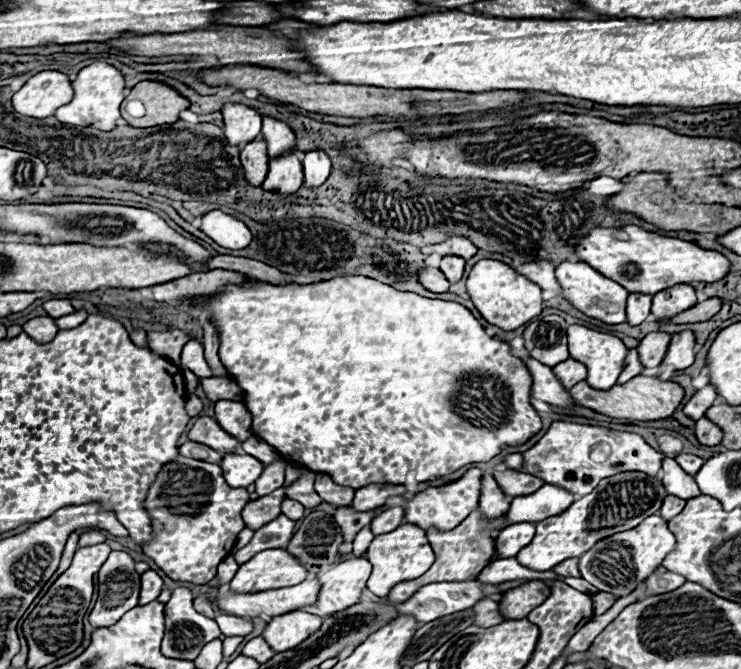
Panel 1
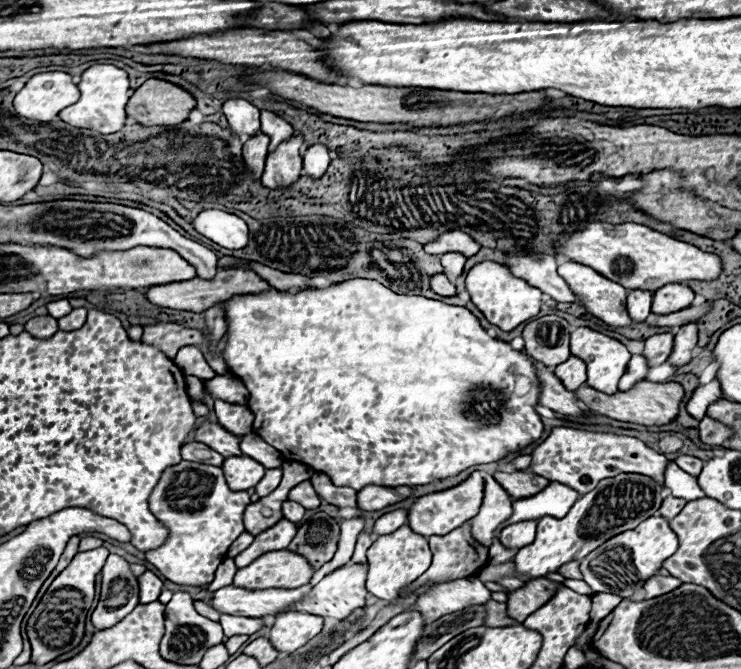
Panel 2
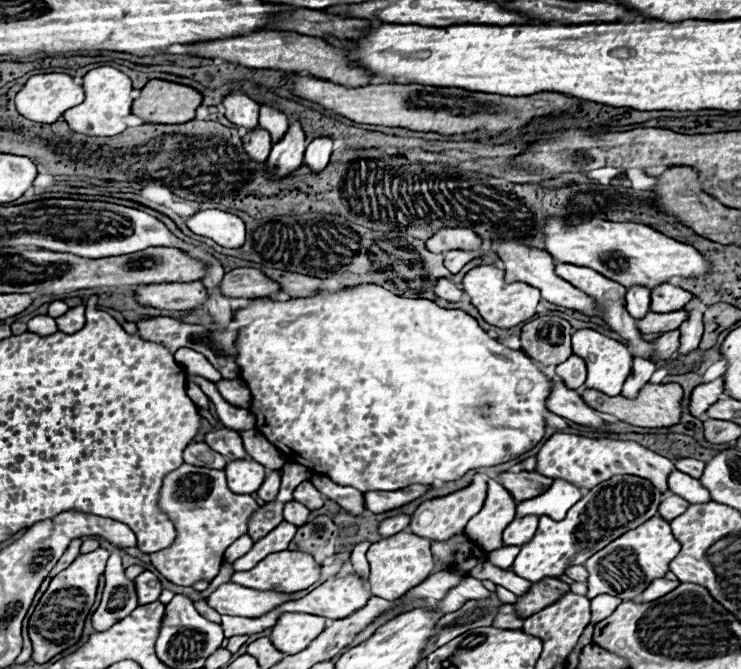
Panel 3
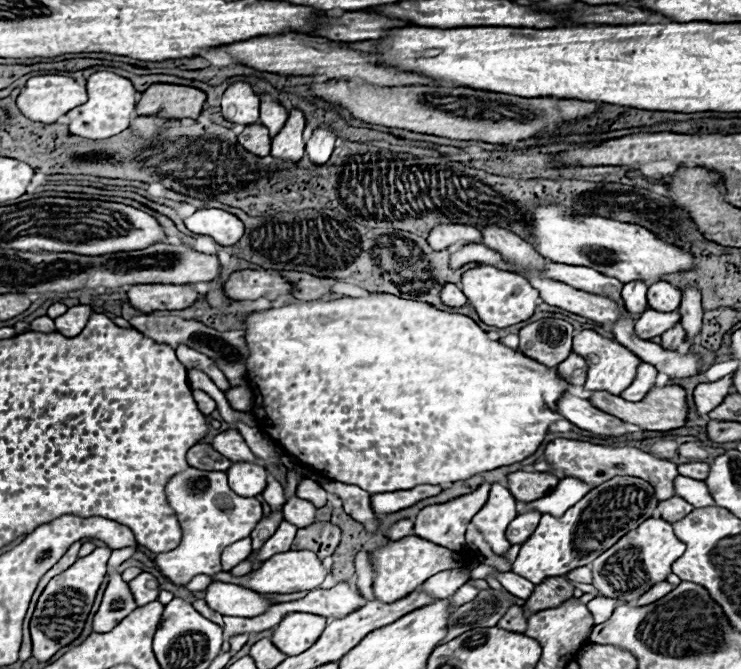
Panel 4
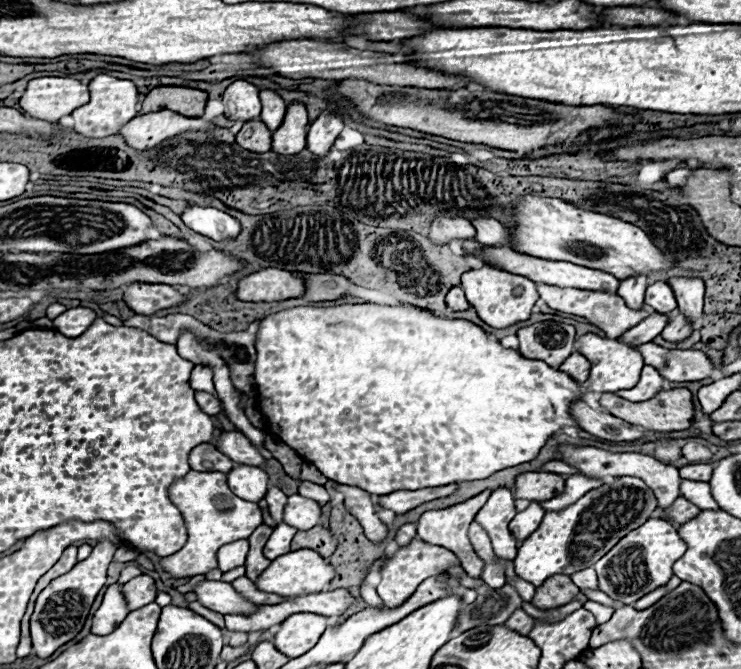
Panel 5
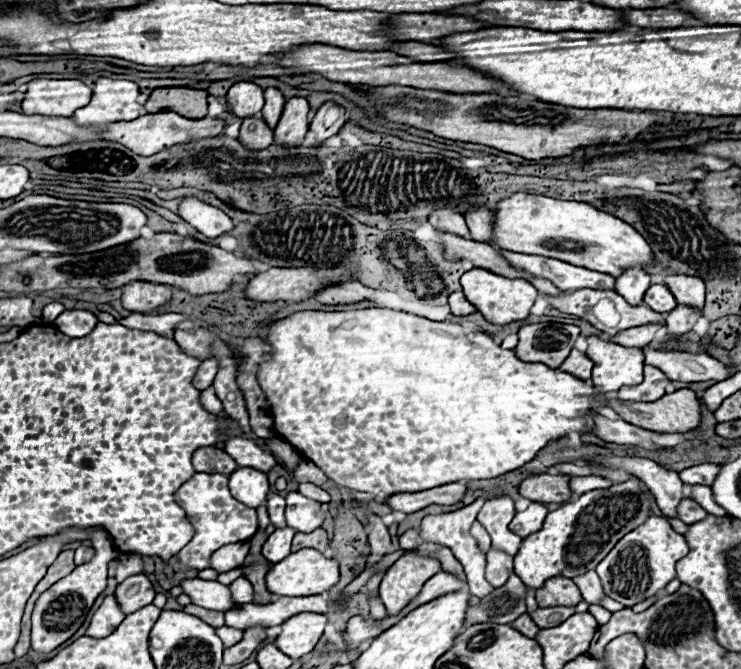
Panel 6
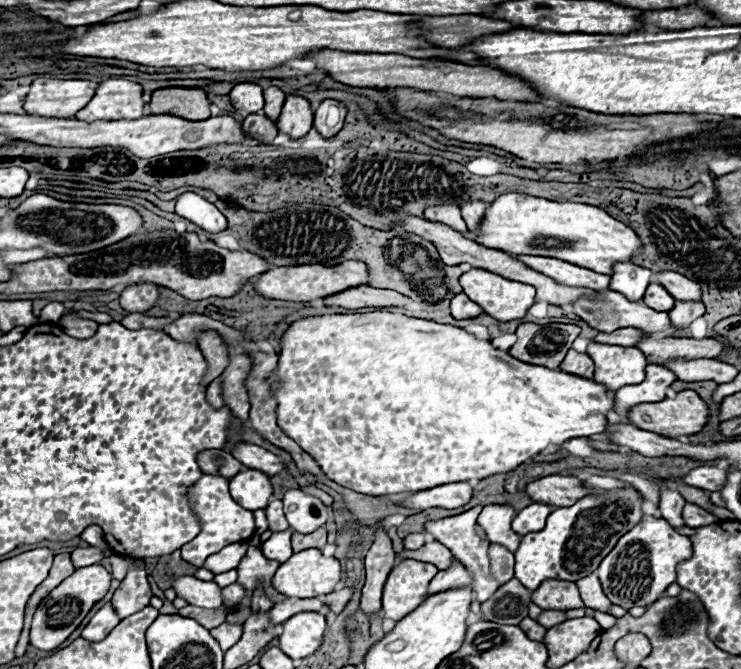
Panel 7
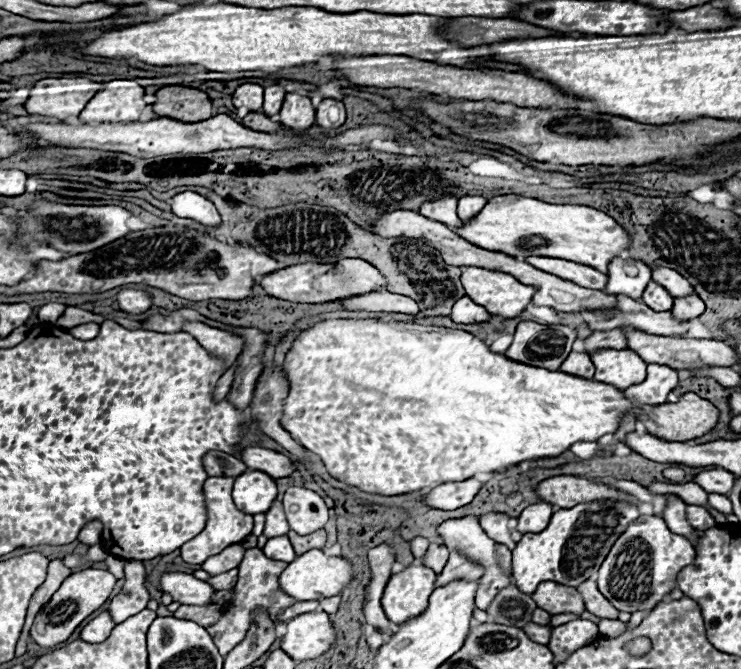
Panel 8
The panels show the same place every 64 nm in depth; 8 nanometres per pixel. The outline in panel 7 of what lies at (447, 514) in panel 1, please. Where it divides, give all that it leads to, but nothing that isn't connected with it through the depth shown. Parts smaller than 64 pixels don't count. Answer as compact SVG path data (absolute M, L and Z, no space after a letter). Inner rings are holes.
M474 506L468 512L462 512L462 514L456 514L456 516L428 520L424 524L424 528L426 528L426 534L428 536L432 536L434 540L438 540L446 548L450 548L450 552L454 554L454 558L460 560L466 566L466 570L472 574L472 584L470 584L472 586L472 592L474 592L474 596L476 596L478 602L484 602L484 600L488 600L488 596L492 596L492 592L496 592L496 588L500 584L490 576L490 560L488 560L488 546L490 546L490 542L482 540L474 532L474 526L476 526L476 518L480 514L480 508L482 506Z

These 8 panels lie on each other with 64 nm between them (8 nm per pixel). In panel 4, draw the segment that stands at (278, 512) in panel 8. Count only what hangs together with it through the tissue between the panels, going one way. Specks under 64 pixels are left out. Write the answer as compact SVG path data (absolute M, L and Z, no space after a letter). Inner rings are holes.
M270 480L268 484L266 484L266 488L262 490L262 498L270 504L270 508L272 510L280 510L282 506L284 506L284 494L282 494L282 484L278 482L278 480Z

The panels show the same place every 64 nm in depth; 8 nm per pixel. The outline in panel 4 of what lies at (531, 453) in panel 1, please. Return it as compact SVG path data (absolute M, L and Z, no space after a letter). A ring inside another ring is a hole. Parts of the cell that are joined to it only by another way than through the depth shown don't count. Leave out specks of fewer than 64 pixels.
M556 438L548 442L544 450L544 460L550 464L550 474L556 474L558 478L578 478L584 484L598 486L614 476L636 476L642 480L648 480L658 500L668 500L668 496L674 496L674 484L672 480L678 476L676 464L670 460L656 458L640 448L634 446L604 446L604 444L592 444L582 440L570 440L570 438Z

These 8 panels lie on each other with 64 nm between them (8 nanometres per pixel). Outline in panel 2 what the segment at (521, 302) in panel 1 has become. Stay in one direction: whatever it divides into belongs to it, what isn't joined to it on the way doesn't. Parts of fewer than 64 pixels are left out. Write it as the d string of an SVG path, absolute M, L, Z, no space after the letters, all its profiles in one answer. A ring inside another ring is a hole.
M484 260L470 268L466 276L466 290L472 296L476 308L486 316L486 320L506 332L514 330L518 324L534 318L540 312L540 296L542 292L530 286L526 280L520 280L510 274L510 270L498 262Z

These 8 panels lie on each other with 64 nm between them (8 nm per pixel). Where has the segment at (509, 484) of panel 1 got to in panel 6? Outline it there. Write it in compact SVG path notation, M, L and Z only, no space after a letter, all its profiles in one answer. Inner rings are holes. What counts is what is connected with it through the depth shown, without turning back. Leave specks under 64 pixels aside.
M536 474L536 476L528 476L520 482L520 496L532 500L532 502L542 502L542 504L550 504L550 502L558 502L564 504L570 500L570 488L568 488L568 480L570 476L564 474Z

